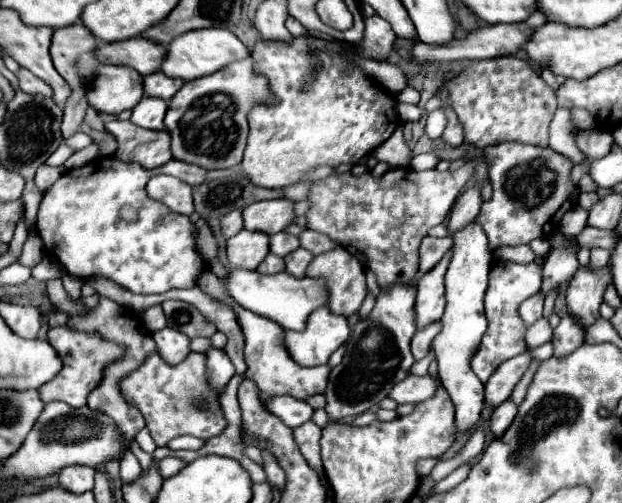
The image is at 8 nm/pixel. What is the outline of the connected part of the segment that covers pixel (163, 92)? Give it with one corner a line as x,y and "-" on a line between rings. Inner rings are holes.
161,71
143,77
143,93
147,97
159,97
163,101
169,101
181,89
181,85
183,85
183,79
171,79

